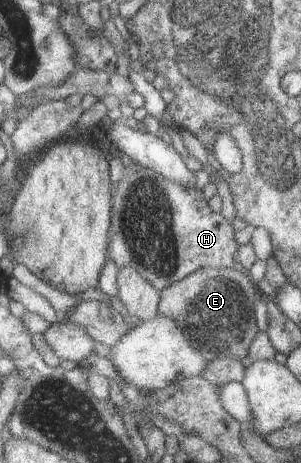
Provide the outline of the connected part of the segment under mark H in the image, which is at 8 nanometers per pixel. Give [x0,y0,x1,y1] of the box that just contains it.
[109,156,238,291]

